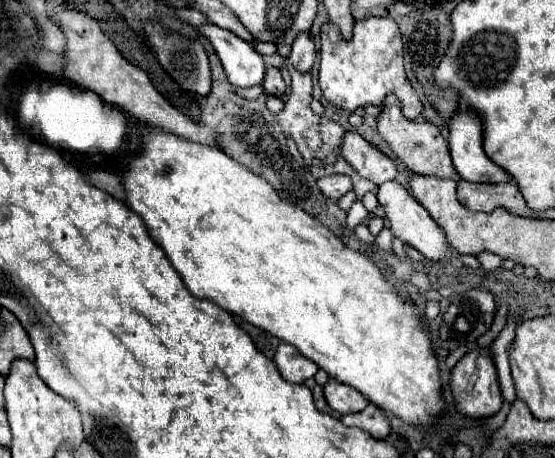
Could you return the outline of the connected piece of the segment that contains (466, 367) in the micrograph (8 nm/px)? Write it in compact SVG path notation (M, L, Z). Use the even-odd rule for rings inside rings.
M475 348L467 352L453 368L451 376L451 390L457 402L457 410L471 416L471 418L491 418L499 412L503 398L499 390L499 380L497 380L497 368L491 358L489 348Z

